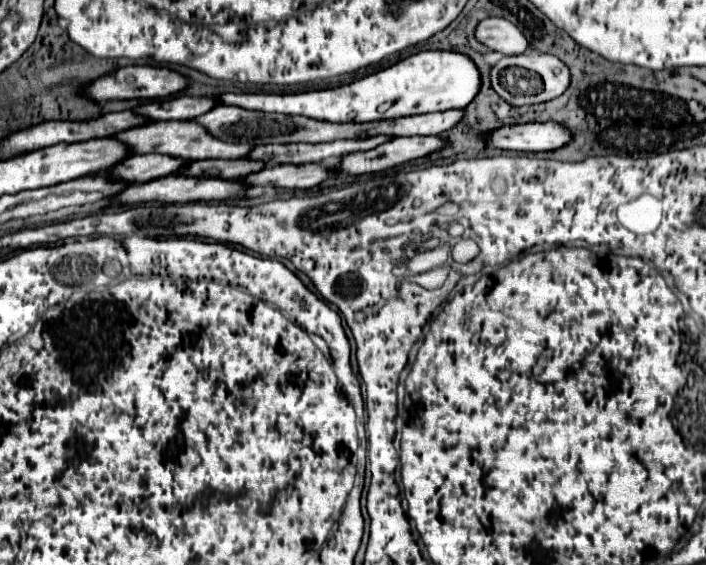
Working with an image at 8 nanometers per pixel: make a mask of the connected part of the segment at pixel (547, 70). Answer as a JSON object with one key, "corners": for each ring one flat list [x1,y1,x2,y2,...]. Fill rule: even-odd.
{"corners":[[524,53,516,57,504,57,494,69,492,69,492,85,496,91,504,91,500,85,500,71,506,67,524,67,528,71,534,71,542,77,544,81,544,91,542,95,534,95,528,99,528,103,540,103,540,101,550,101,554,97,560,97,568,85,570,85,570,67,560,61,554,55,534,55,534,53]]}

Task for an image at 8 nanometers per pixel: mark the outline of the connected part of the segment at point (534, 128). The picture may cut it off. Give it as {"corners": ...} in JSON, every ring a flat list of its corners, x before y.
{"corners":[[526,123,502,127,502,131,494,131,494,135,488,135,488,143,492,147,524,153,556,151,558,147,566,147,570,141,572,133,562,123]]}

